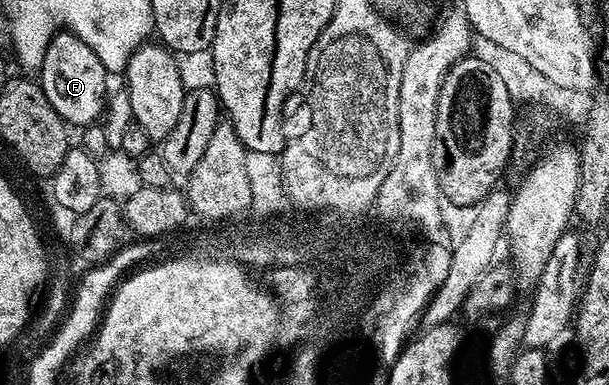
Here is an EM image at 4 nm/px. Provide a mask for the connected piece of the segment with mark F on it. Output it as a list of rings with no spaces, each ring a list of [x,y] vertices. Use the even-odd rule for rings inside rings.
[[[57,32],[52,37],[46,50],[44,63],[38,71],[38,81],[42,92],[46,92],[46,100],[50,100],[50,104],[54,104],[54,112],[58,112],[58,116],[72,128],[91,126],[105,113],[106,99],[110,94],[108,78],[110,78],[110,71],[104,67],[102,60],[98,60],[94,48],[90,48],[90,44],[86,44],[79,36],[71,32]]]

